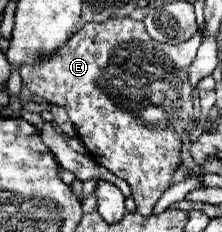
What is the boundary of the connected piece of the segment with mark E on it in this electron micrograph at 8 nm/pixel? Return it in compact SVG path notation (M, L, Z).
M110 18L100 24L86 24L56 52L52 60L46 60L36 68L24 66L20 76L32 94L50 104L68 108L66 112L76 126L78 138L88 148L88 154L114 176L126 180L136 202L136 212L150 216L158 198L170 188L174 172L182 160L182 144L194 124L194 88L190 86L188 72L200 44L200 30L192 40L170 46L152 40L140 20Z

